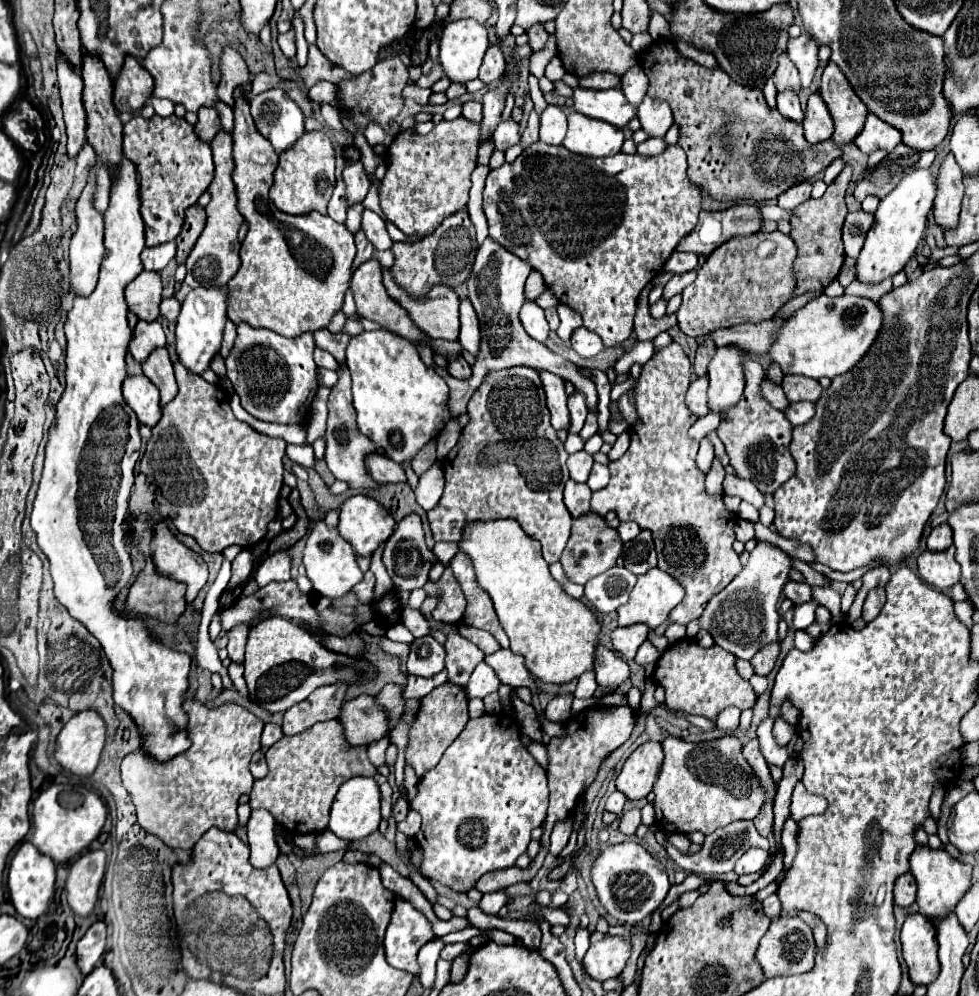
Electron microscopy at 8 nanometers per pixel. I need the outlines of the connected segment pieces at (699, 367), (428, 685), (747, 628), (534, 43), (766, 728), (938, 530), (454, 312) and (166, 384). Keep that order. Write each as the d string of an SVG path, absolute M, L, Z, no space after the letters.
M705 339L703 343L699 343L697 353L695 353L695 361L693 361L693 369L695 369L697 377L703 377L707 373L707 365L709 365L713 353L715 353L715 343L711 339Z
M441 671L439 675L429 677L429 679L409 675L409 681L407 681L403 693L405 693L405 697L417 697L417 699L421 699L421 697L425 697L427 693L431 693L435 687L439 687L443 683L447 683L447 671Z
M757 541L755 549L749 555L749 563L737 573L737 577L717 593L701 615L701 629L707 629L715 643L725 651L731 651L739 659L751 659L761 647L769 643L777 643L777 601L785 581L789 581L789 571L793 569L793 561L779 547Z
M533 25L531 29L527 29L527 35L529 35L529 47L533 49L533 53L541 51L549 39L547 31L543 29L543 25Z
M775 717L763 719L759 723L759 727L757 727L757 737L759 737L759 743L761 743L761 753L765 755L767 763L773 763L777 767L783 767L785 761L789 759L789 753L787 753L787 747L781 747L781 745L775 743L775 739L771 735L773 723L775 723Z
M943 523L943 525L935 527L935 529L929 533L929 537L927 537L927 549L929 549L929 551L947 549L947 547L953 543L951 537L953 537L953 535L951 535L951 527L949 527L947 523Z
M383 267L383 281L385 289L403 309L409 313L411 321L417 329L423 329L431 339L447 339L457 341L459 335L459 297L445 285L435 285L429 295L421 299L413 299L401 289L389 269Z
M165 347L155 349L145 359L145 365L141 365L141 367L143 367L145 377L149 377L161 391L161 405L167 405L177 395L177 381L173 375L173 365L169 361L167 349Z

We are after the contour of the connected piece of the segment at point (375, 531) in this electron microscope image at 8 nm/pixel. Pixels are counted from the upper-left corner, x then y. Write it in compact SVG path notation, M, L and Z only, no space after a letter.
M355 495L341 505L337 529L341 537L353 545L357 555L371 557L375 549L391 537L395 519L379 501Z

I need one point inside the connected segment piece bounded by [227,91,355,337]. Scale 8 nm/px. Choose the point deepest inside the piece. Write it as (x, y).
(295, 269)

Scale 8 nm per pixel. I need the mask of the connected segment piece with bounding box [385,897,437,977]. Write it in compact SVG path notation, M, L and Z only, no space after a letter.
M399 897L393 907L391 923L385 933L385 953L387 963L419 977L417 953L419 949L435 939L427 917L417 911L407 899Z

